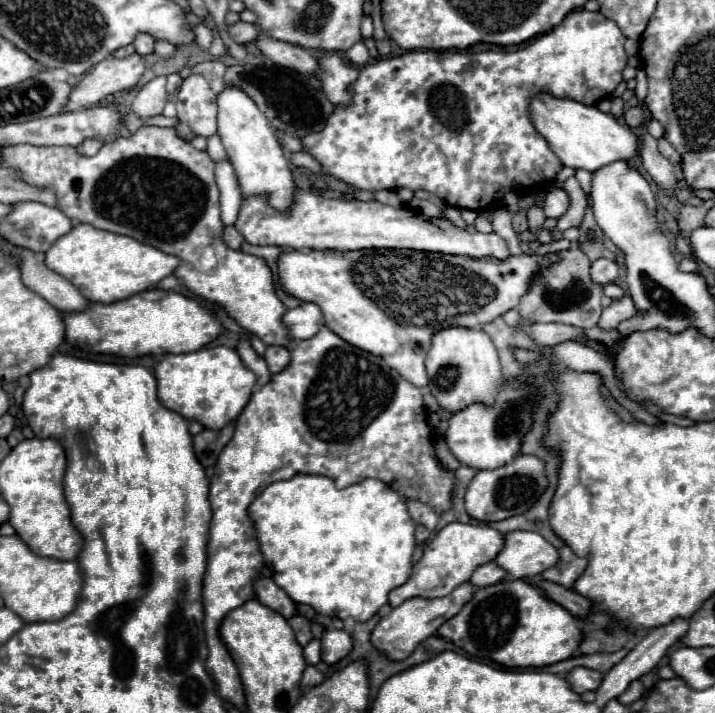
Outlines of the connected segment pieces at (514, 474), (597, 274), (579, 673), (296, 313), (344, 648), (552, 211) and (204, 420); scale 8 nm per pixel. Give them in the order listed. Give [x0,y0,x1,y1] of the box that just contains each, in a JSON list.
[[464,454,544,522],[590,258,620,284],[566,666,604,694],[284,302,322,342],[322,630,352,664],[544,188,570,218],[154,346,256,430]]

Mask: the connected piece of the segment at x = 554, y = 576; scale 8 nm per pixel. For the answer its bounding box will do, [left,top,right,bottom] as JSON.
[540,546,586,588]

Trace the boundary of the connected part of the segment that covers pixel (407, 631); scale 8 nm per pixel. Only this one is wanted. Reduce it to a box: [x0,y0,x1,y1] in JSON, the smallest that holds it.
[372,582,476,660]

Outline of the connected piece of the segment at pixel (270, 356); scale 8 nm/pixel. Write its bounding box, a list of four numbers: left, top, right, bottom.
[264,346,290,374]

